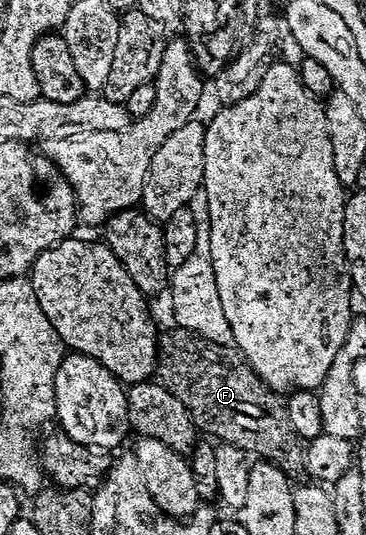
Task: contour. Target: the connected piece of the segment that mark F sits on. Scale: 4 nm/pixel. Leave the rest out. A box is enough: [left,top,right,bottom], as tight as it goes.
[158,327,312,486]

